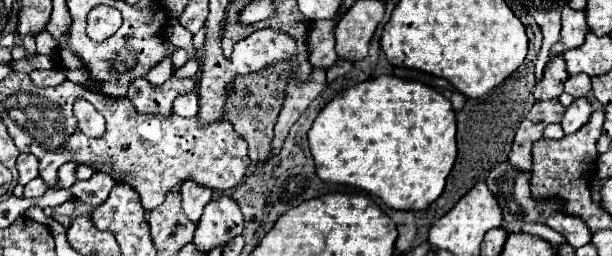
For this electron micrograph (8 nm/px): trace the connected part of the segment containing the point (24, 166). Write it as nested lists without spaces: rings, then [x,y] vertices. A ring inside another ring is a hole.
[[[20,153],[16,167],[18,167],[18,173],[20,173],[20,179],[18,179],[20,185],[26,185],[34,177],[38,177],[38,159],[34,155]]]

